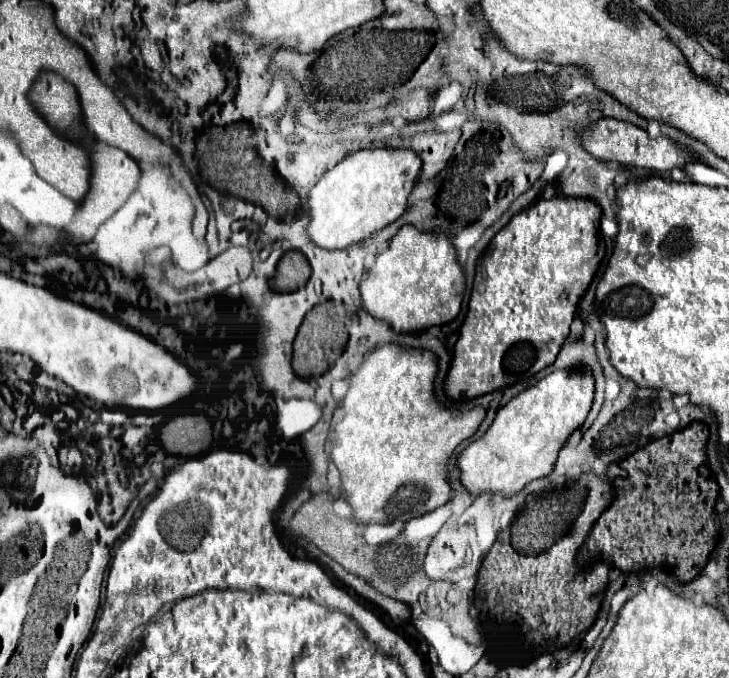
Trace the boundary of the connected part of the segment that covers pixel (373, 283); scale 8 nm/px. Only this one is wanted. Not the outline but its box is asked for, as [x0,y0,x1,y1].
[360,224,466,332]

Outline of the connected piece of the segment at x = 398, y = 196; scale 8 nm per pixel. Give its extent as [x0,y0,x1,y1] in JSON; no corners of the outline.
[310,148,420,250]

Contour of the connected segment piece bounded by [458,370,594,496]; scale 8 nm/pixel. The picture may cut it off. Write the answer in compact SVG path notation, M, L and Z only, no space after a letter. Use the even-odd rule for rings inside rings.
M554 370L552 374L544 376L542 380L538 380L536 384L528 386L526 390L522 390L516 398L512 398L506 406L502 406L496 412L496 418L492 422L492 426L488 428L488 432L472 442L458 458L458 468L462 472L460 480L464 484L464 488L470 494L502 494L502 496L512 496L516 492L520 492L528 482L548 476L552 472L552 466L558 458L560 448L564 446L564 442L568 440L568 436L584 424L590 408L594 402L594 378L592 378L592 370Z

